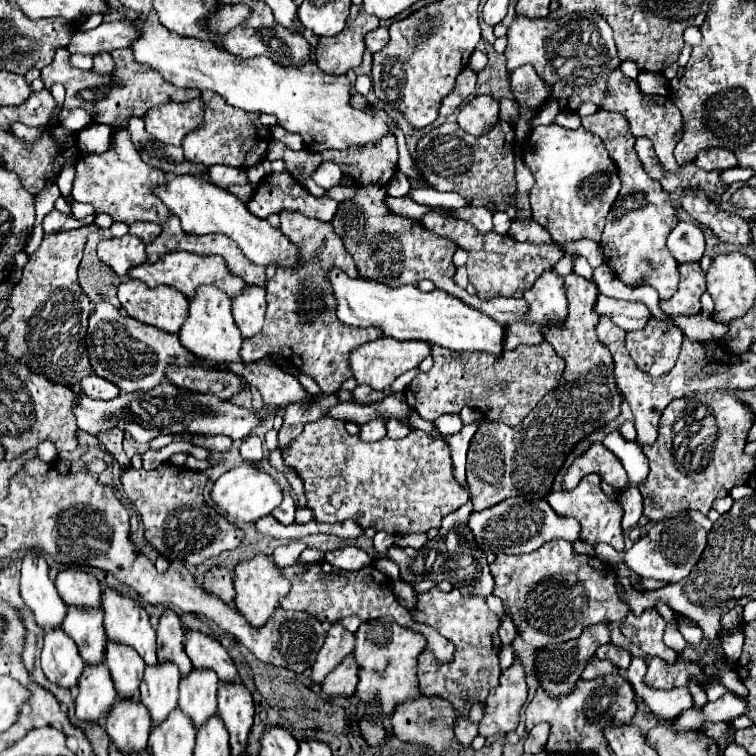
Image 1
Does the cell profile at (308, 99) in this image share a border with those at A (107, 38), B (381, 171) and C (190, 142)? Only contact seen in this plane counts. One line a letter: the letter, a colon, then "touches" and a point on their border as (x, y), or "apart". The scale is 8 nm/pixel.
A: touches (137, 32)
B: touches (355, 145)
C: touches (228, 102)

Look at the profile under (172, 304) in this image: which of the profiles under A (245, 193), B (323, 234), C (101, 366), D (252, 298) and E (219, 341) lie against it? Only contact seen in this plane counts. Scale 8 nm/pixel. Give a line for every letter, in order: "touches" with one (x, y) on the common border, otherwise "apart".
A: apart
B: apart
C: touches (146, 323)
D: apart
E: touches (186, 317)

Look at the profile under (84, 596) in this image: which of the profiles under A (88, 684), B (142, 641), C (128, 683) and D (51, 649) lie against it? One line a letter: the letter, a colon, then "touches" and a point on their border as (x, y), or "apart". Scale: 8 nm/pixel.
A: apart
B: touches (101, 598)
C: apart
D: apart

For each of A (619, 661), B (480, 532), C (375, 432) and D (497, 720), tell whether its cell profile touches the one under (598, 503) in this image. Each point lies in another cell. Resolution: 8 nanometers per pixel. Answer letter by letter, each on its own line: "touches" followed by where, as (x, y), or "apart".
A: apart
B: touches (563, 516)
C: apart
D: apart

